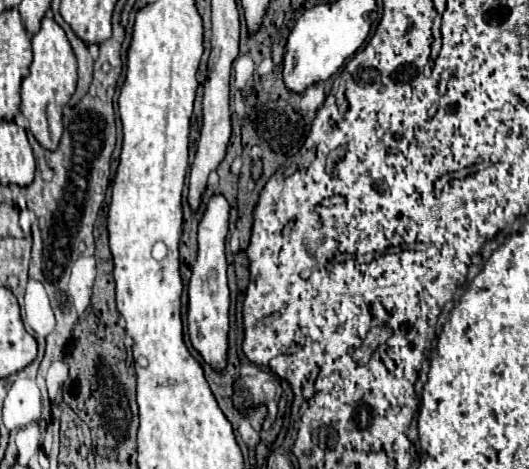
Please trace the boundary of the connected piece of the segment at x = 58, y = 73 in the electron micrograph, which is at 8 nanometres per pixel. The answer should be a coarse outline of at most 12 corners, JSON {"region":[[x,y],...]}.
{"region":[[44,17],[32,35],[20,113],[42,147],[62,137],[62,107],[76,89],[76,55]]}

